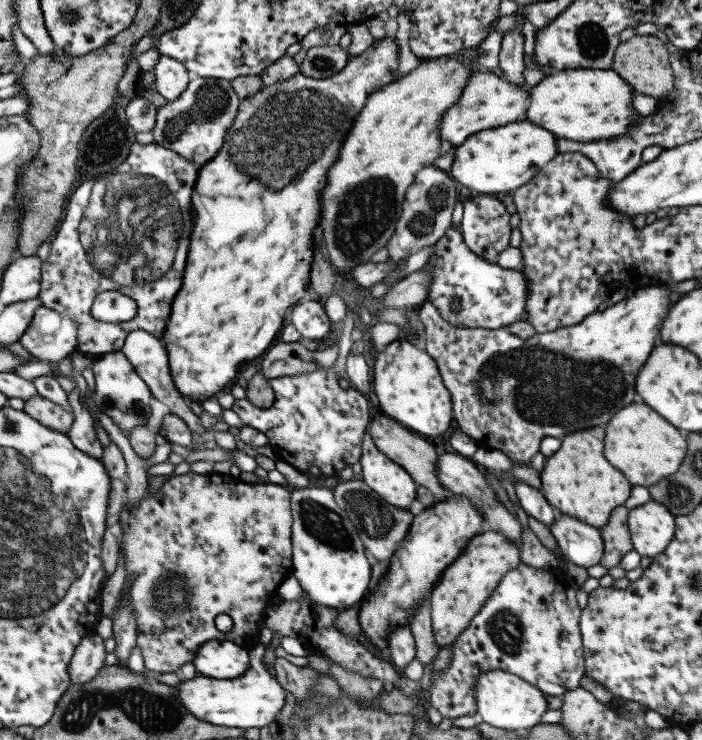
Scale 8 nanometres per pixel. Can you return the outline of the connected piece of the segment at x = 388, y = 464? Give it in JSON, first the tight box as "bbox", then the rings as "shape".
{"bbox":[358,436,416,509],"shape":[[[369,436],[362,438],[360,459],[358,462],[361,466],[361,472],[358,477],[371,491],[377,493],[385,502],[392,504],[394,507],[402,509],[409,508],[409,504],[413,502],[416,495],[415,483],[403,468],[377,450],[377,447],[373,444]]]}

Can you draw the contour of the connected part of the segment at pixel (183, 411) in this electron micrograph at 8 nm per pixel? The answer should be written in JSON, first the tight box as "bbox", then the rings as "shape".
{"bbox":[120,330,209,439],"shape":[[[134,330],[127,333],[120,351],[124,353],[127,362],[134,368],[137,376],[147,385],[149,392],[155,400],[159,400],[161,404],[165,404],[171,414],[180,418],[187,425],[191,434],[195,434],[195,436],[200,435],[203,439],[209,437],[206,435],[203,426],[199,423],[199,417],[187,407],[187,400],[182,397],[182,394],[173,384],[166,351],[163,348],[162,342],[156,340],[152,334],[144,330]]]}

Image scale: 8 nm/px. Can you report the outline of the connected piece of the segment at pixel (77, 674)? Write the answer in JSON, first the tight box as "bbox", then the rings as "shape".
{"bbox":[69,635,105,684],"shape":[[[99,635],[83,637],[75,647],[69,661],[69,684],[87,684],[99,672],[105,658],[103,640]]]}

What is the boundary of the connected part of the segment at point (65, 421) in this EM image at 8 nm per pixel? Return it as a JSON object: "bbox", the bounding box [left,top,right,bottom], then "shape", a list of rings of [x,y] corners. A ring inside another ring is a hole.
{"bbox":[22,394,72,435],"shape":[[[38,394],[30,396],[23,403],[22,411],[26,412],[33,420],[41,424],[41,426],[55,429],[64,435],[72,423],[71,413]]]}

